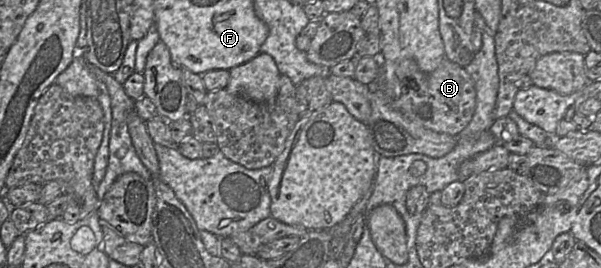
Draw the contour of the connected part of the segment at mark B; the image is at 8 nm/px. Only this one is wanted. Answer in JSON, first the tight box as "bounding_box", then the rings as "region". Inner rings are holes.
{"bounding_box":[368,57,476,136],"region":[[[446,57],[431,73],[422,72],[417,62],[413,59],[395,61],[383,59],[378,76],[368,85],[371,85],[371,91],[381,92],[390,107],[412,122],[452,136],[458,135],[469,124],[476,108],[476,89],[472,77],[464,67]]]}

